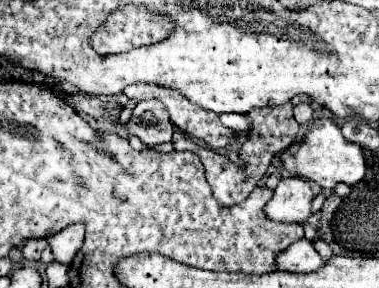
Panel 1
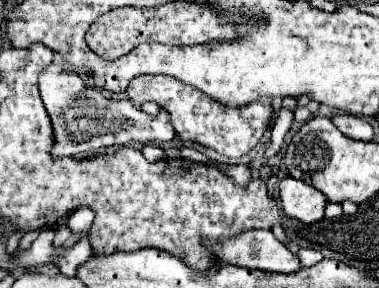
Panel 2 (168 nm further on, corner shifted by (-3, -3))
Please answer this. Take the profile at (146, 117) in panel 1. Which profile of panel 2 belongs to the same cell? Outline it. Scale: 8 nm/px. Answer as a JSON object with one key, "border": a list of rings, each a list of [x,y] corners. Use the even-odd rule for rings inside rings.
{"border":[[[51,64],[39,78],[41,100],[51,116],[55,128],[55,148],[57,156],[87,156],[99,148],[107,146],[127,146],[129,142],[141,144],[161,144],[175,138],[171,116],[165,108],[159,108],[155,116],[145,114],[135,108],[129,100],[107,100],[99,90],[89,88],[87,82],[61,64]]]}

